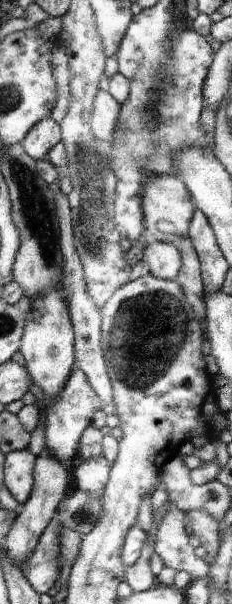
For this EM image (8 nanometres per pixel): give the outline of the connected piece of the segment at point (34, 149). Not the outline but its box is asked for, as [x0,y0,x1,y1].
[21,118,61,161]

